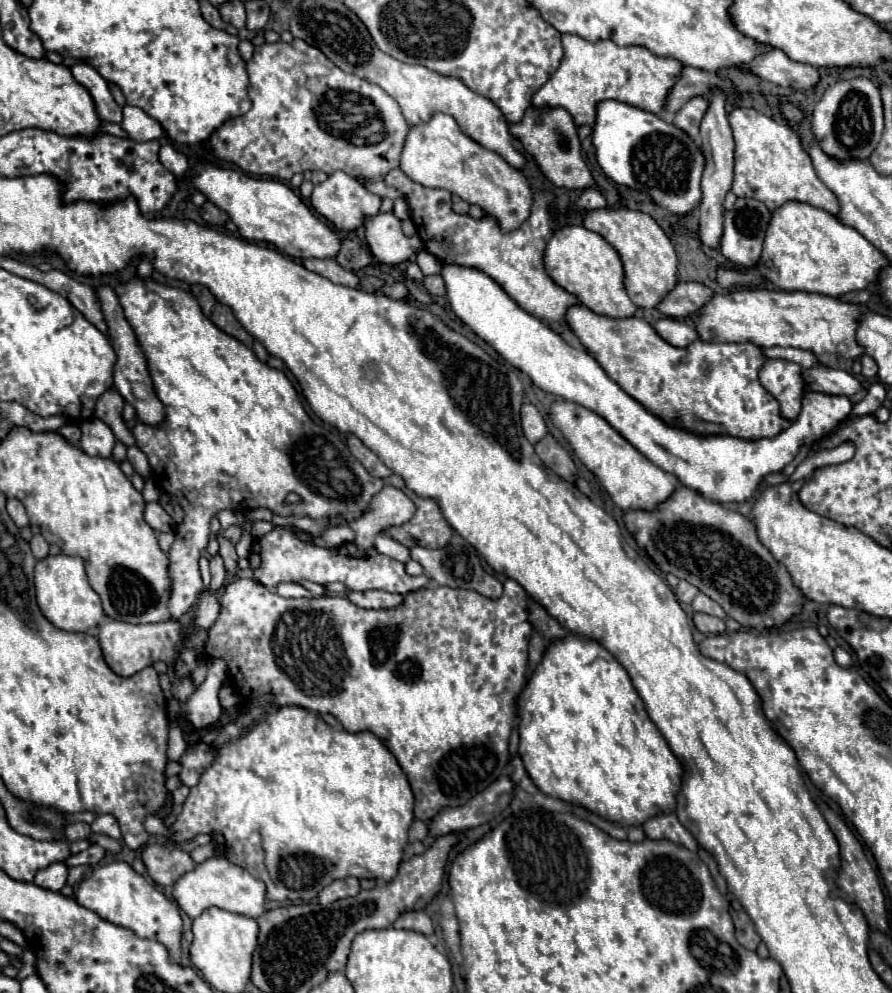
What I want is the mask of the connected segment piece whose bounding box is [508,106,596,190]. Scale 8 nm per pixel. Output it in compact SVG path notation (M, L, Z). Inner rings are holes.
M530 106L526 110L526 114L522 116L522 120L516 124L508 124L508 128L510 128L510 134L522 142L524 150L534 158L538 168L544 172L544 176L552 184L564 186L564 188L578 188L578 190L596 186L586 162L582 160L578 128L576 128L570 112L566 112L564 108Z

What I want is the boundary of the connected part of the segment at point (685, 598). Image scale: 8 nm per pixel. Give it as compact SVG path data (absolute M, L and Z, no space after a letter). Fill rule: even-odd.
M680 580L680 584L676 586L674 594L676 594L676 598L678 598L680 602L690 604L690 602L694 600L694 596L698 594L698 588L694 588L694 586L692 586L690 582L686 582L686 580Z

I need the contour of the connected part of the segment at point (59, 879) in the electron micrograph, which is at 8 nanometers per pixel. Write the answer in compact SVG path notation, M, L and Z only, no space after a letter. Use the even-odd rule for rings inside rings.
M54 862L36 872L34 884L52 892L60 892L60 888L66 884L66 876L68 876L68 866L64 862Z

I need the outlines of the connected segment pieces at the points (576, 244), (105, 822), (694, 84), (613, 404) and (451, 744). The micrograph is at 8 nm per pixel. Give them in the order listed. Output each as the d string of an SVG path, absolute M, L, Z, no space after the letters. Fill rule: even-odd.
M564 226L546 244L544 270L566 292L574 294L586 308L610 318L630 318L636 312L636 304L628 298L624 288L624 272L618 252L602 236L586 230L584 226Z
M102 814L98 816L94 822L92 822L92 832L98 832L98 834L108 834L112 838L120 838L120 828L118 828L118 822L114 816L110 814Z
M684 66L676 84L670 88L670 92L666 96L666 104L664 104L664 110L660 112L660 116L670 122L674 112L678 112L686 104L686 100L690 100L694 96L708 96L712 86L720 86L722 92L726 92L726 94L734 92L730 80L724 80L712 72Z
M444 266L442 278L454 314L466 326L470 326L476 336L488 342L504 360L508 360L520 372L528 374L538 388L562 396L570 402L582 404L592 412L598 412L610 422L612 428L622 432L622 436L630 444L634 444L634 448L638 448L648 460L652 460L662 470L674 474L684 486L720 504L738 504L748 500L766 474L782 470L798 456L804 444L828 434L850 414L854 406L848 396L806 392L806 404L802 406L800 416L792 422L790 428L782 430L774 438L742 440L726 434L700 438L698 434L686 432L682 428L666 426L662 418L654 416L638 400L628 396L586 350L572 348L560 334L550 330L550 326L522 310L484 272L466 266Z
M238 578L232 584L224 588L224 594L220 598L222 612L216 620L216 624L208 632L206 640L206 658L222 658L228 664L230 678L234 684L244 692L244 698L248 702L248 692L258 696L260 692L270 690L274 694L274 704L270 710L278 706L302 706L308 710L316 710L320 714L334 714L338 722L348 732L372 732L378 736L384 746L396 756L400 768L404 770L410 788L414 792L414 816L418 820L430 820L442 810L444 806L462 806L470 798L474 798L478 792L488 788L494 780L500 778L502 770L506 768L510 754L508 754L508 738L514 726L516 718L516 696L520 694L524 682L526 682L526 666L528 666L528 640L532 626L528 622L528 594L516 580L504 582L504 594L496 600L486 598L474 590L462 590L462 588L424 588L416 592L404 594L404 600L400 606L394 608L380 608L380 610L366 610L358 608L344 596L320 596L320 598L282 598L276 592L268 590L256 580Z

